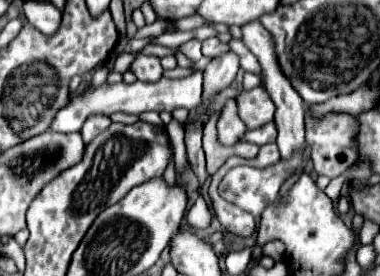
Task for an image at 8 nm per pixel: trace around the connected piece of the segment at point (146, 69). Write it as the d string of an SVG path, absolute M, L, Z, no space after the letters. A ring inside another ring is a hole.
M138 55L138 59L132 63L130 69L138 77L138 81L148 81L148 83L158 81L164 73L160 59L158 57L146 57L146 55Z

